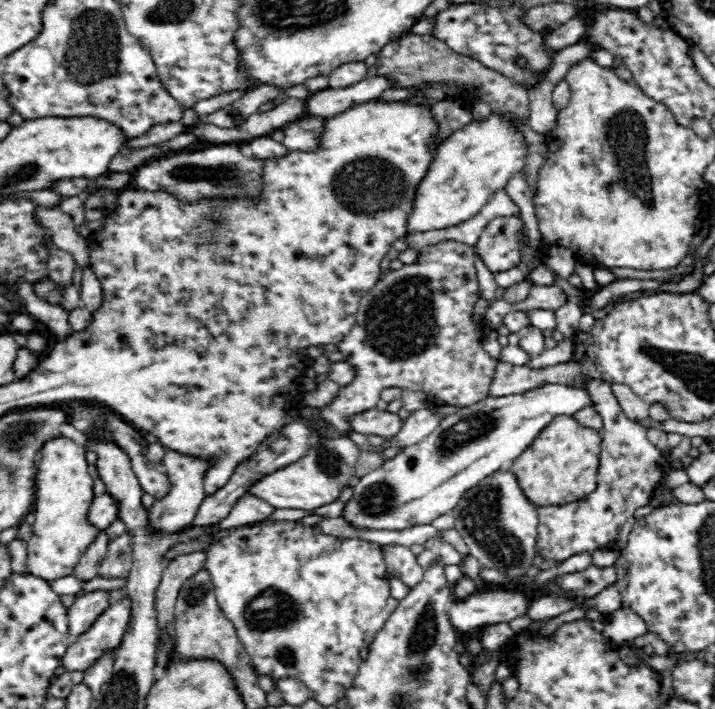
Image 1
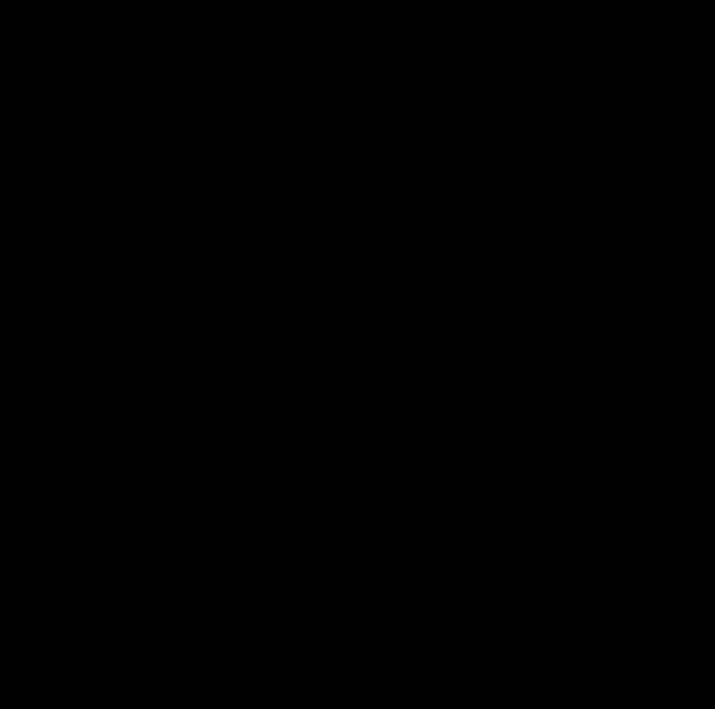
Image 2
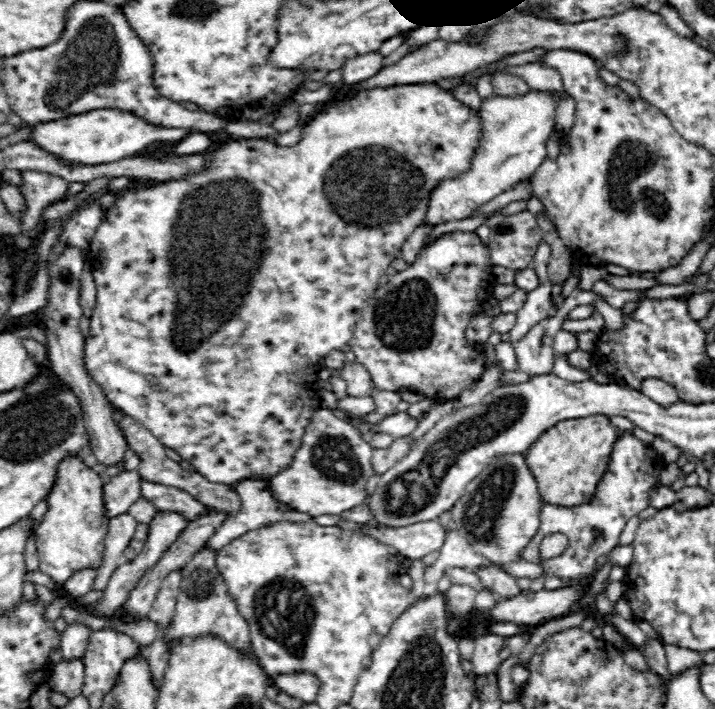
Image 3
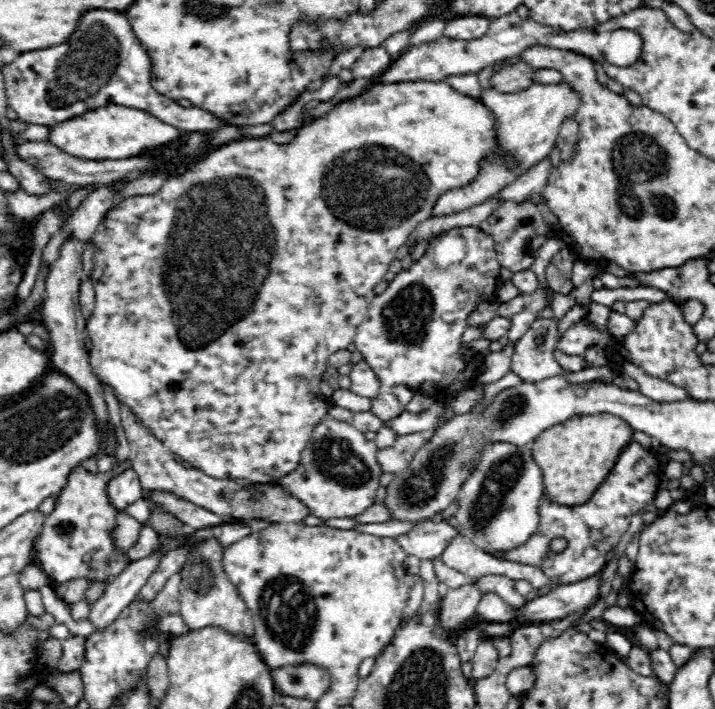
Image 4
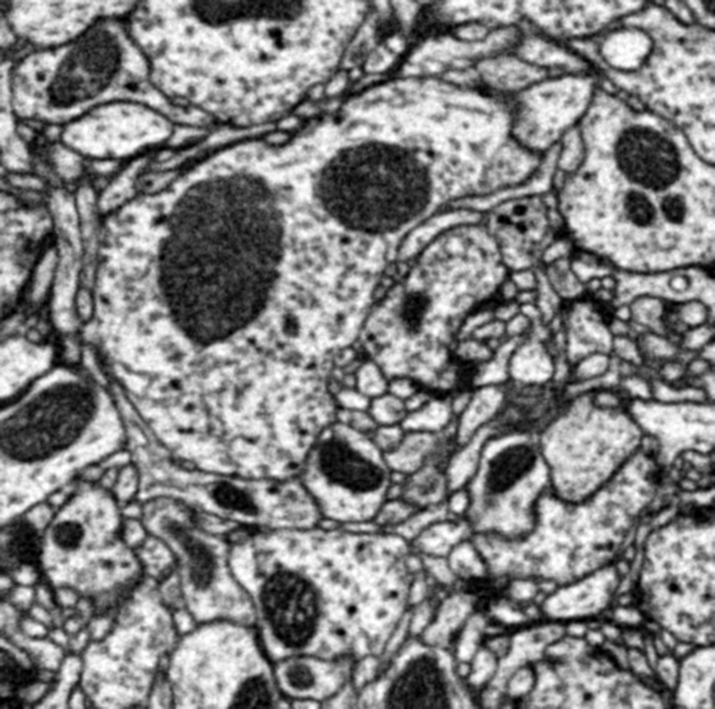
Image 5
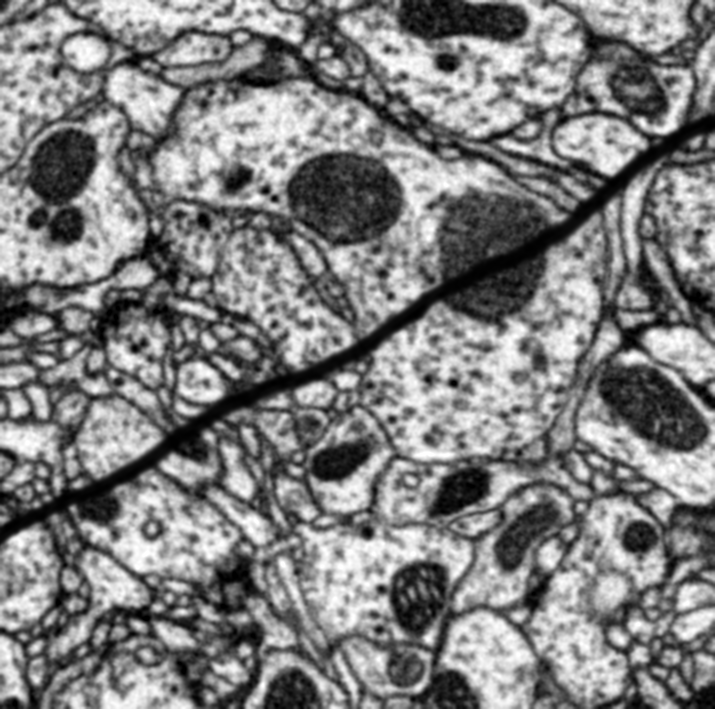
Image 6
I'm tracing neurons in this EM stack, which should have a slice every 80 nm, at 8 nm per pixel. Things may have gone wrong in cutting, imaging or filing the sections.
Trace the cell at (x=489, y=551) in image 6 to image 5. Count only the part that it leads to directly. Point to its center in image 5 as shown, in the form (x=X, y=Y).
(x=202, y=559)

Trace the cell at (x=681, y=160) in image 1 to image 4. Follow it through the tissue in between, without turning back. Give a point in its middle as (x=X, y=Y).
(x=636, y=194)

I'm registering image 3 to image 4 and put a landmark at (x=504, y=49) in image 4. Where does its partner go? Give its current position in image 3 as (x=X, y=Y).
(x=504, y=49)

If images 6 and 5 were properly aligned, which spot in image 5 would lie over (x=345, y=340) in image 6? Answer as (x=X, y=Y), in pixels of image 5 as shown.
(x=380, y=322)

